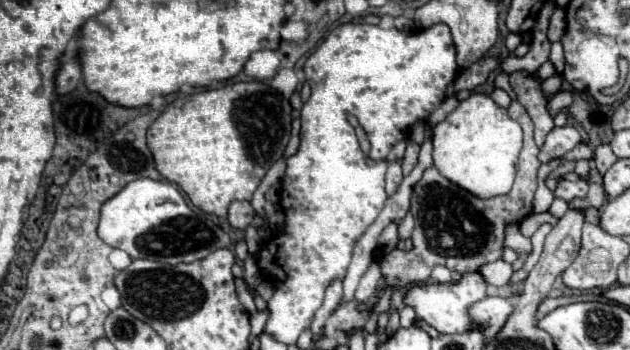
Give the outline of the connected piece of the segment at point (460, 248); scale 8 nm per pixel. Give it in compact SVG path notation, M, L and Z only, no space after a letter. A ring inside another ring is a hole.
M507 74L495 76L495 86L509 92L513 104L509 108L509 116L521 124L525 140L523 150L519 154L519 170L515 184L509 194L495 196L489 200L479 200L465 192L463 188L451 184L445 176L439 174L437 168L427 168L423 178L413 188L413 214L415 214L415 230L413 230L413 248L409 252L401 252L399 248L385 254L381 272L385 280L385 288L405 288L409 284L425 282L431 276L431 270L437 264L447 266L449 270L469 272L479 270L483 264L499 260L503 254L503 236L505 226L509 222L521 222L525 216L533 212L533 194L537 190L537 168L539 168L539 148L533 142L533 122L527 110L517 102Z

